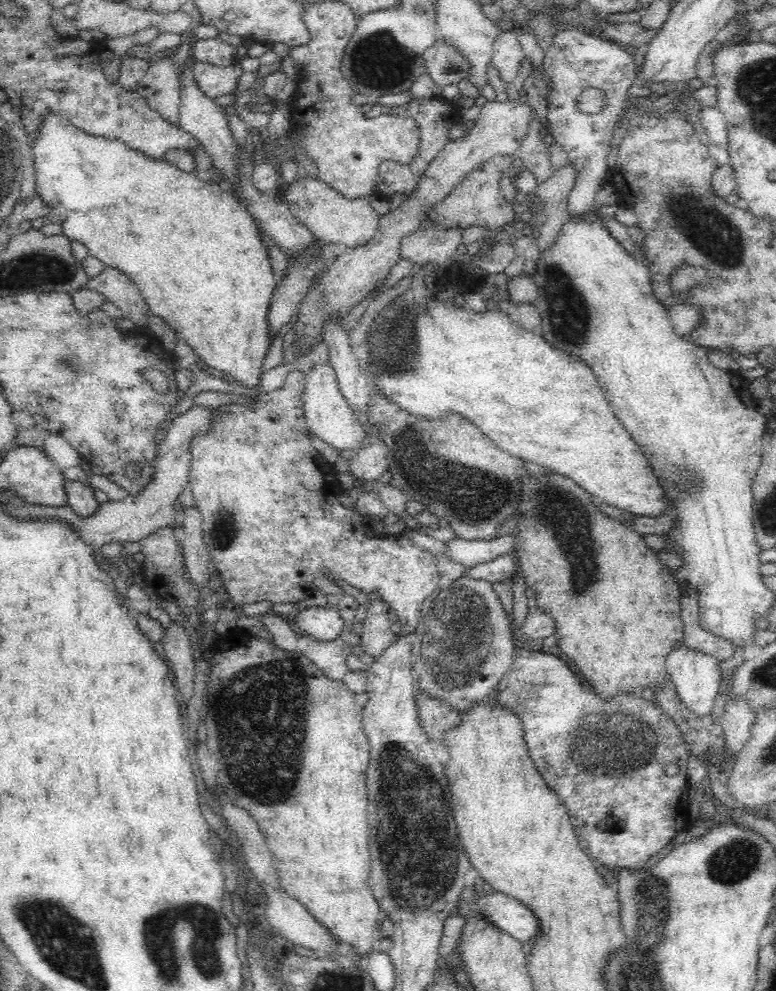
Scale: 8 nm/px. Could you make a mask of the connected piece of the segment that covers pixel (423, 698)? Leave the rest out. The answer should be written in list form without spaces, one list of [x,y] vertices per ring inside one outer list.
[[[417,685],[415,691],[415,699],[418,709],[419,721],[423,731],[427,734],[427,738],[435,747],[442,747],[445,749],[445,732],[447,730],[453,729],[461,721],[459,712],[448,707],[448,703],[446,703],[446,701],[442,701],[442,699],[438,699],[438,697],[430,697],[428,693],[424,693],[424,689],[418,691]]]

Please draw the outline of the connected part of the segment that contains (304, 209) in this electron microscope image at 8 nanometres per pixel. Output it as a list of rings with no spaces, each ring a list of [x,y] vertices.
[[[298,176],[290,186],[280,190],[280,193],[282,199],[288,202],[289,211],[321,242],[341,245],[348,249],[356,248],[370,242],[378,230],[379,214],[372,209],[367,197],[346,198],[320,178]]]

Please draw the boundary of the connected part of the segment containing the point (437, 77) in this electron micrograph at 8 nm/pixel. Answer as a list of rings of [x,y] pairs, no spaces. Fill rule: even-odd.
[[[442,37],[424,52],[423,58],[428,74],[441,88],[468,78],[468,60],[450,44],[445,44]]]

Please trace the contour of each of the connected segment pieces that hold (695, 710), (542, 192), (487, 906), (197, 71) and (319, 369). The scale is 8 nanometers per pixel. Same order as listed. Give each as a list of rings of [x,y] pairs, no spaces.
[[[676,645],[668,654],[666,668],[669,680],[674,683],[676,695],[688,707],[688,711],[696,717],[708,717],[718,694],[720,686],[719,660],[698,651],[690,651],[686,645]]]
[[[566,164],[536,187],[534,194],[543,202],[543,207],[542,210],[532,210],[530,219],[535,225],[533,242],[540,255],[556,242],[558,233],[569,221],[568,196],[574,188],[576,176],[578,171],[574,169],[574,165]]]
[[[465,886],[454,909],[456,909],[454,920],[462,918],[463,922],[463,920],[466,921],[470,917],[480,915],[482,919],[486,919],[486,921],[490,921],[492,925],[498,927],[501,932],[512,936],[515,940],[520,942],[528,943],[531,939],[534,939],[540,931],[534,913],[532,913],[526,905],[522,905],[520,901],[496,890],[491,891],[487,889],[479,895],[474,891],[472,886]]]
[[[237,59],[225,67],[198,61],[194,61],[190,67],[193,70],[198,87],[210,99],[232,93],[243,72]]]
[[[329,362],[320,363],[307,372],[302,400],[307,430],[310,434],[314,434],[339,453],[344,450],[359,449],[360,443],[366,436],[366,428],[360,424],[358,416],[354,415],[346,399],[342,397],[338,383],[336,383],[336,373]]]

